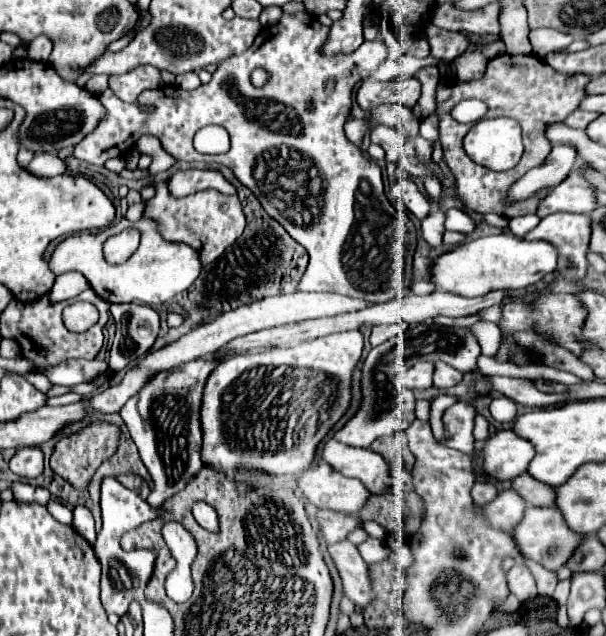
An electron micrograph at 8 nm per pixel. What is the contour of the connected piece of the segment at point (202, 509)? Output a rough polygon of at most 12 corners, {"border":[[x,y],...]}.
{"border":[[203,501],[191,508],[199,526],[215,532],[217,512]]}

